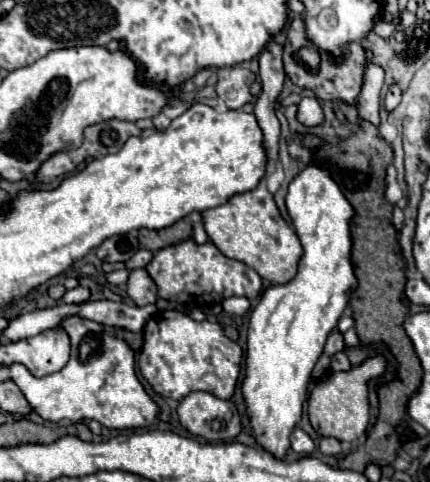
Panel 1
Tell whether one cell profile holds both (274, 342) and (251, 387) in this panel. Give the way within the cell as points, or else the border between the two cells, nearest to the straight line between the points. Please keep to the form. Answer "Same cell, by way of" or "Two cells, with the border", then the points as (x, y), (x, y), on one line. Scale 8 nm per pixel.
Same cell, by way of (267, 367)

